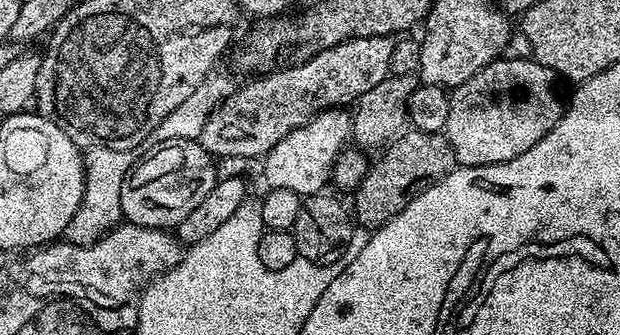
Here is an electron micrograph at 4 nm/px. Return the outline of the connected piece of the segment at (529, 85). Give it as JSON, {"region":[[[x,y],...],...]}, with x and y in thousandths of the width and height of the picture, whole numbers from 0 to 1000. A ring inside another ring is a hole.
{"region":[[[803,170],[750,251],[726,272],[724,358],[718,391],[731,430],[734,481],[742,496],[769,496],[776,478],[808,490],[853,454],[879,394],[908,355],[911,293],[902,284],[903,236],[895,212],[853,170],[821,179]]]}

